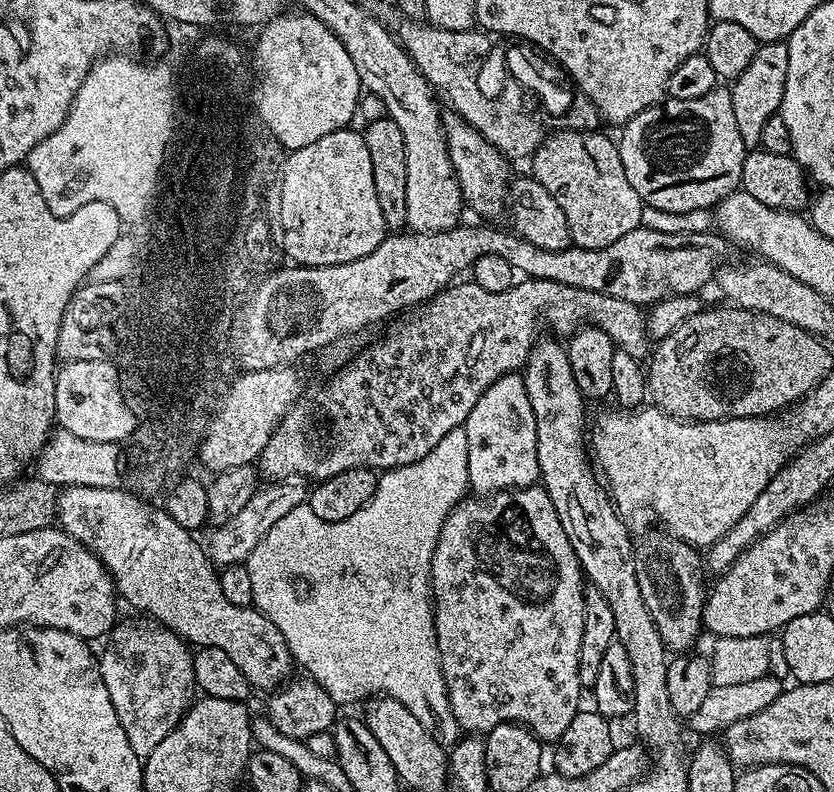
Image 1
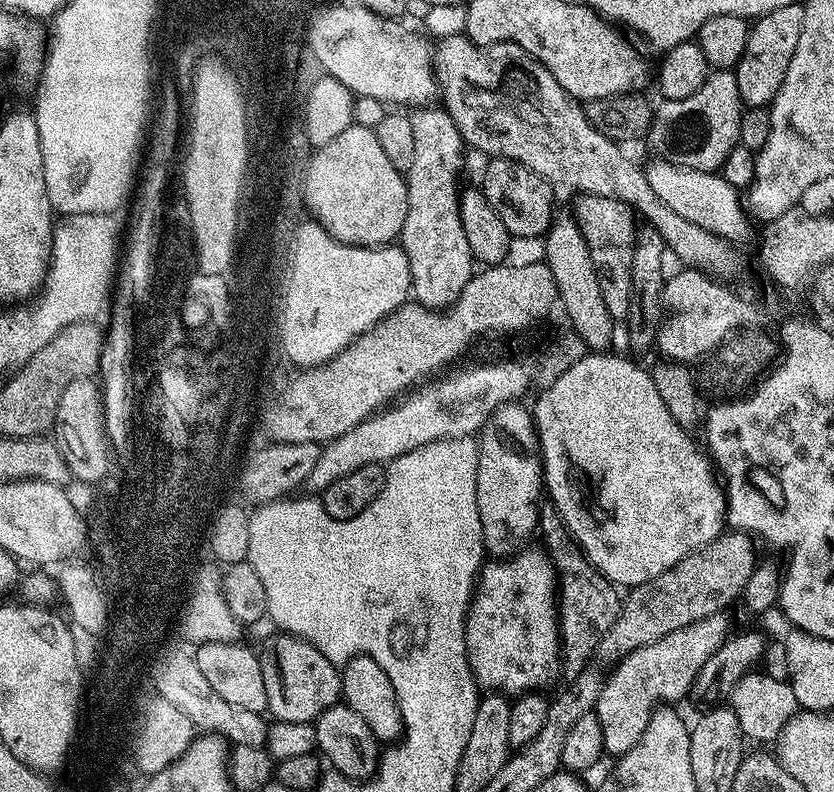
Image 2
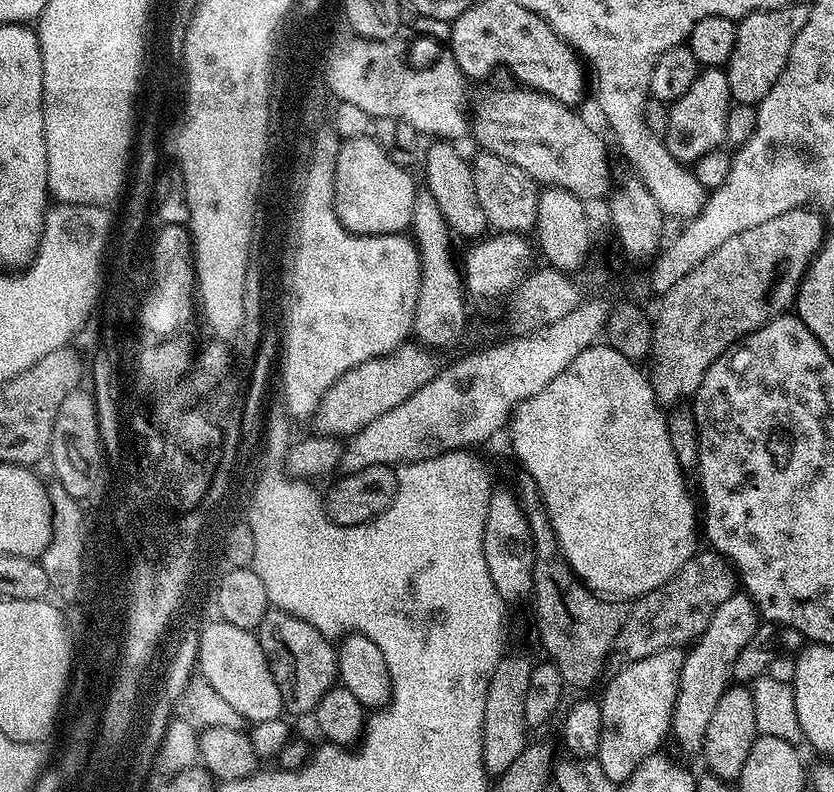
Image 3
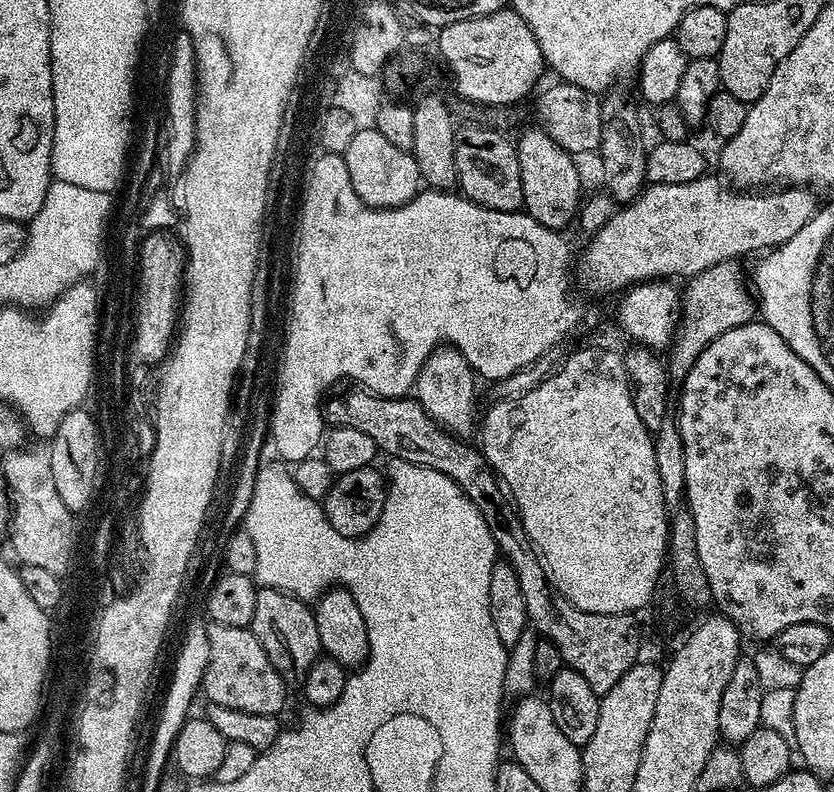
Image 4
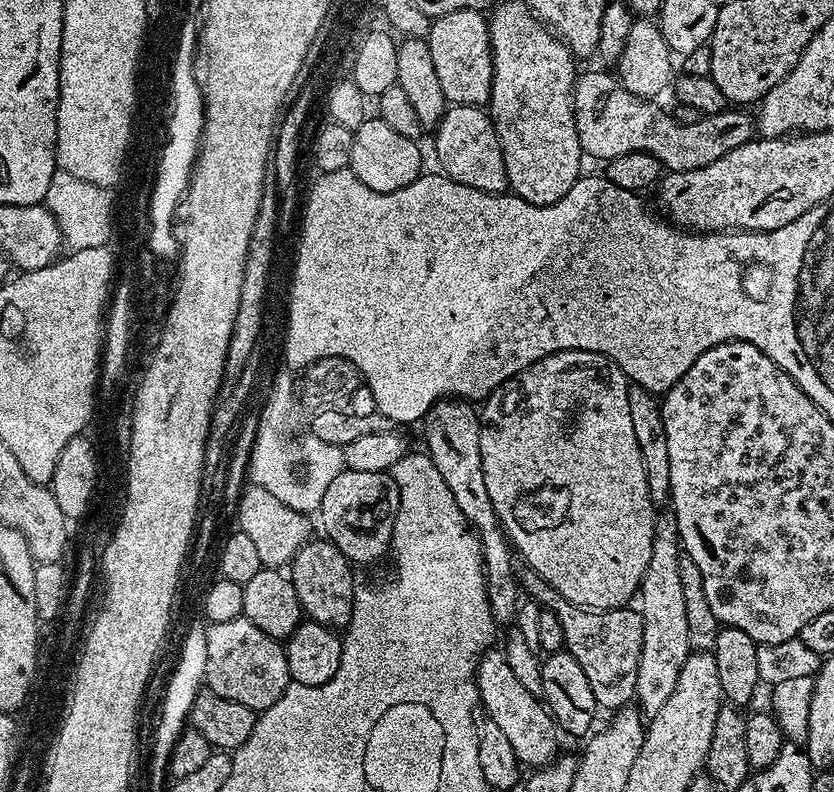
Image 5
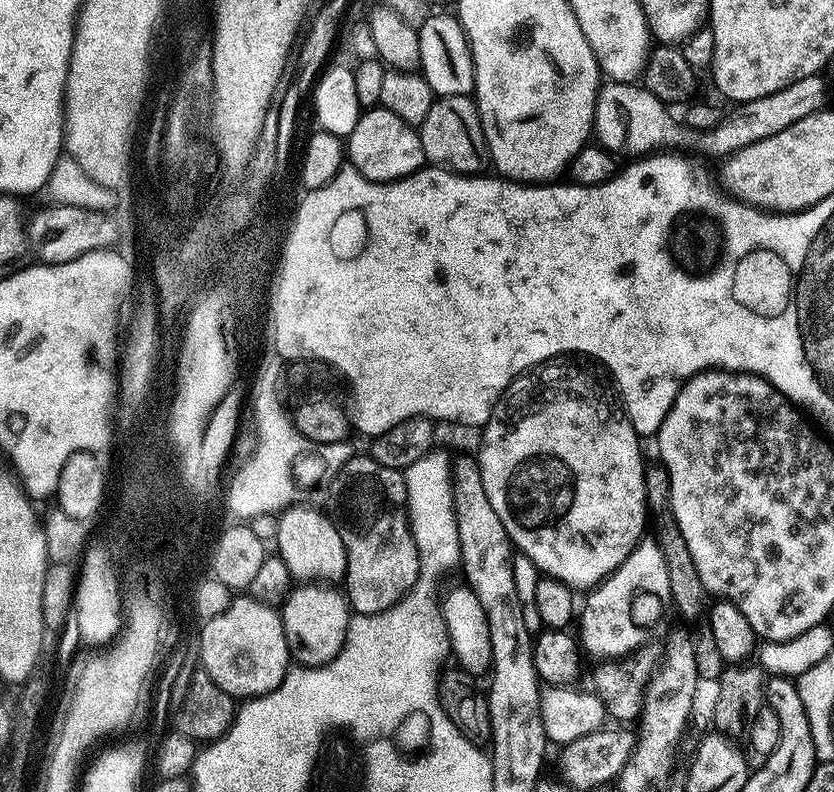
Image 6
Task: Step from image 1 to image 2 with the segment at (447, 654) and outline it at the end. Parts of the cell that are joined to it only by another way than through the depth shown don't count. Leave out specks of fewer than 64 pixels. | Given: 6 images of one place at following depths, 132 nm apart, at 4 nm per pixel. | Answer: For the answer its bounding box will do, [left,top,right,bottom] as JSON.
[463,548,561,698]

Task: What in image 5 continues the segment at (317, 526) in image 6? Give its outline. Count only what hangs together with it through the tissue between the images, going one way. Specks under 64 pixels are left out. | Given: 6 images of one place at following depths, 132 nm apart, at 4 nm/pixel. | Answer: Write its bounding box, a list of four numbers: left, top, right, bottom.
[290,538,358,630]

